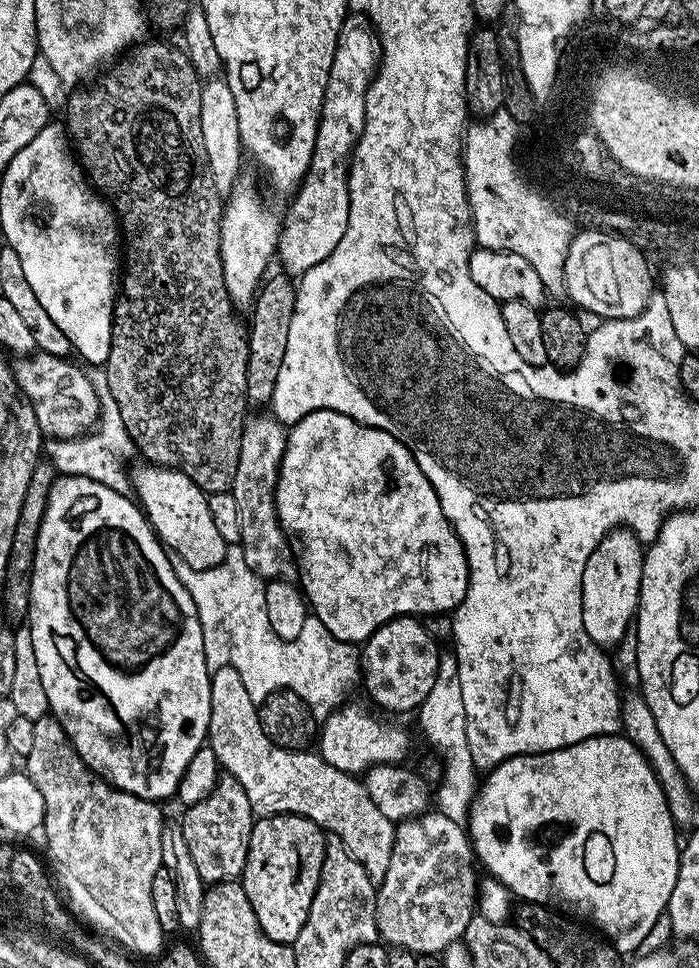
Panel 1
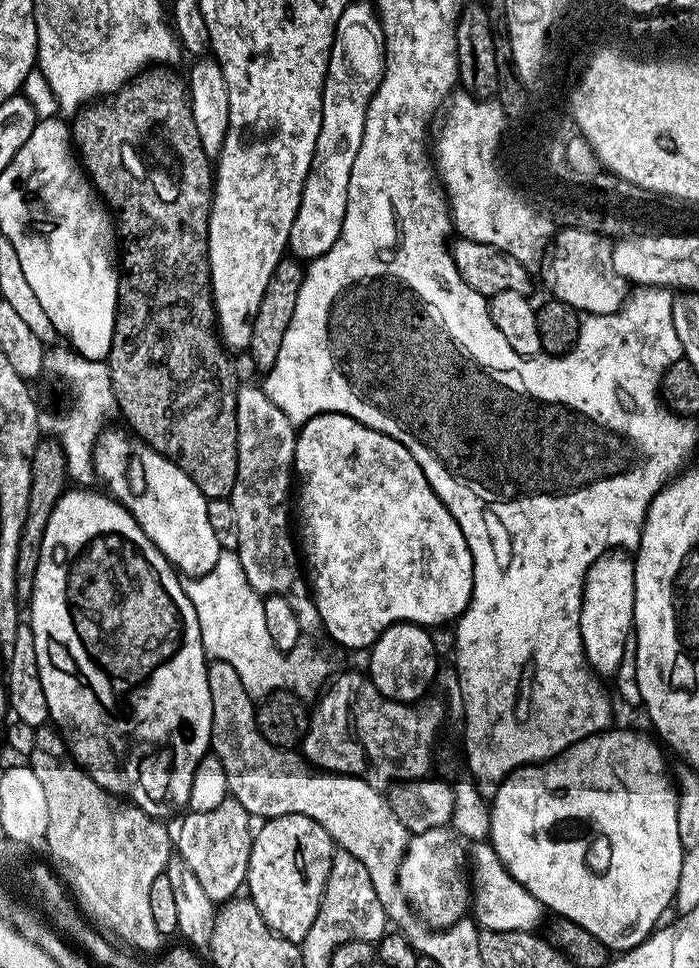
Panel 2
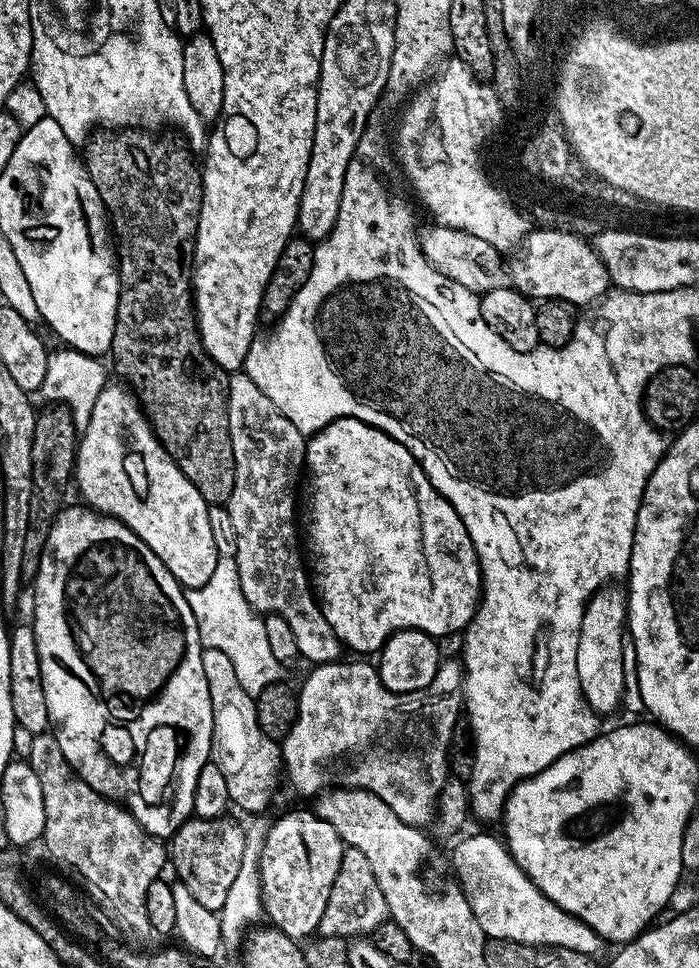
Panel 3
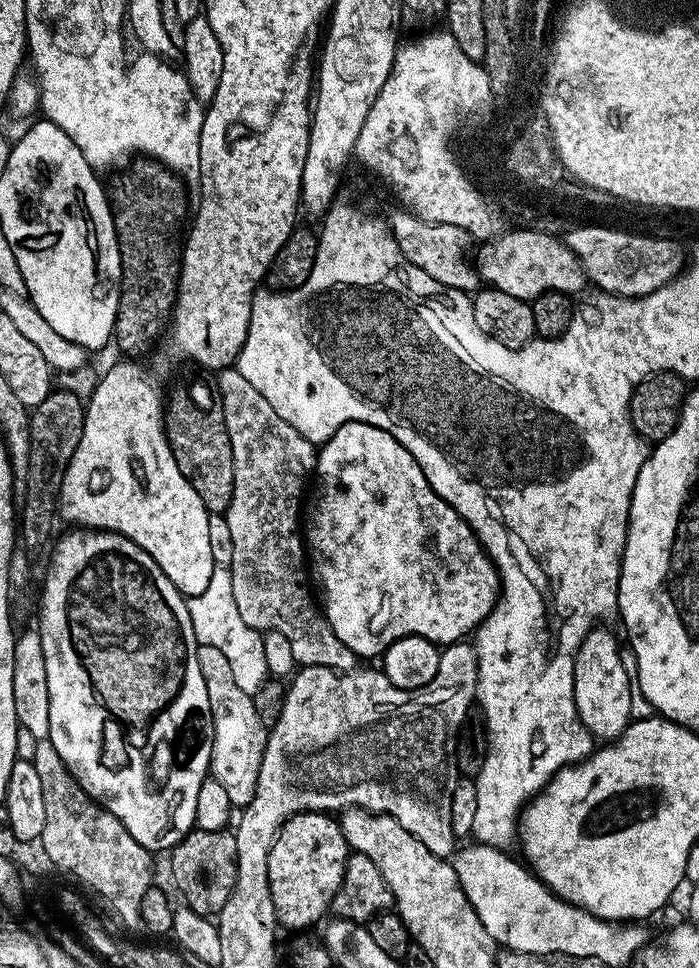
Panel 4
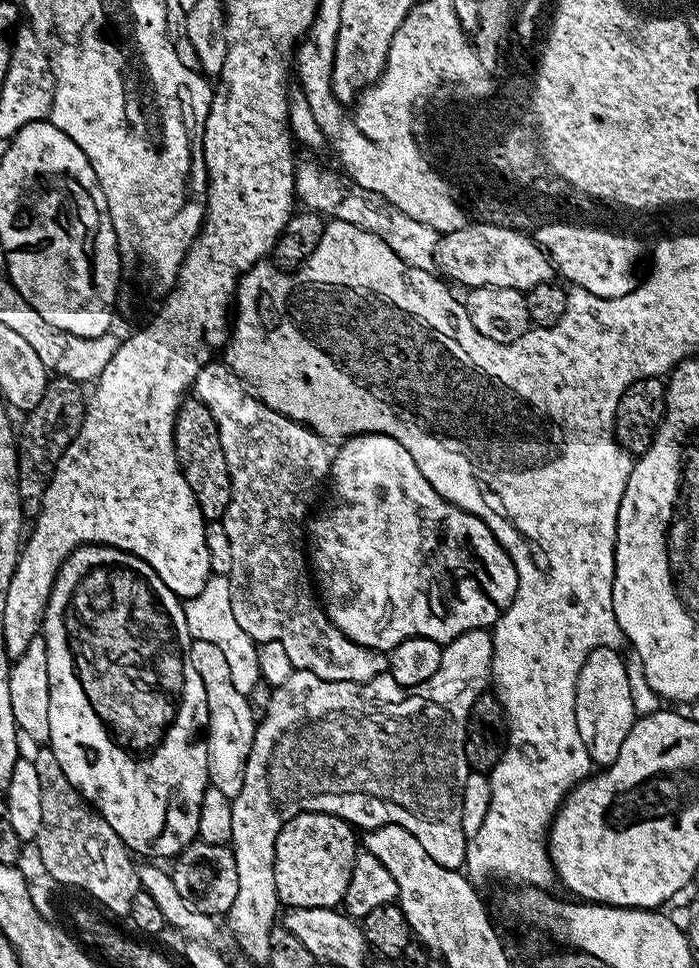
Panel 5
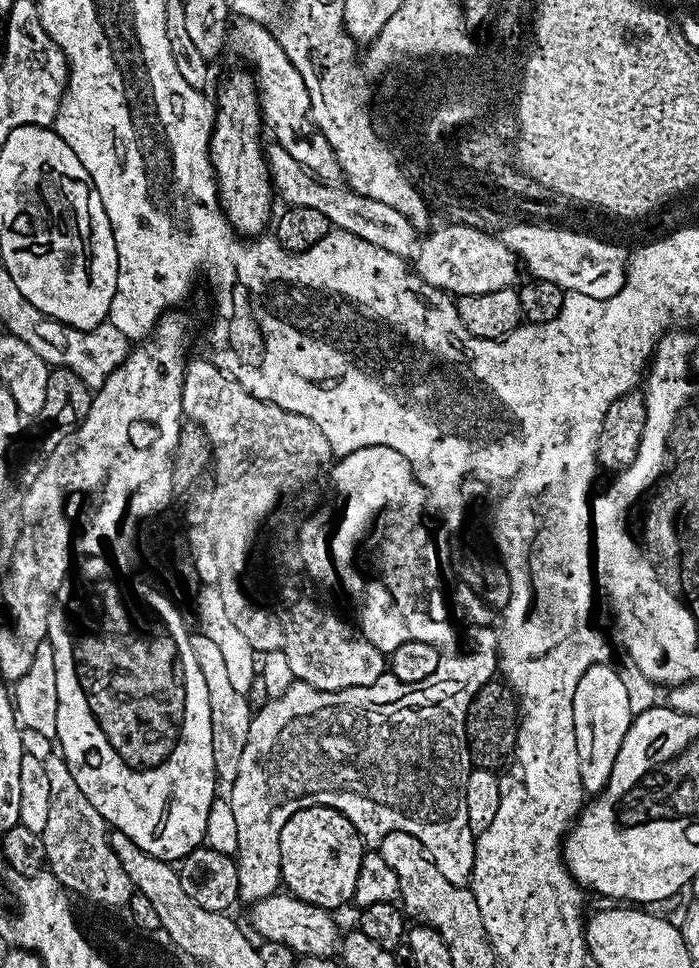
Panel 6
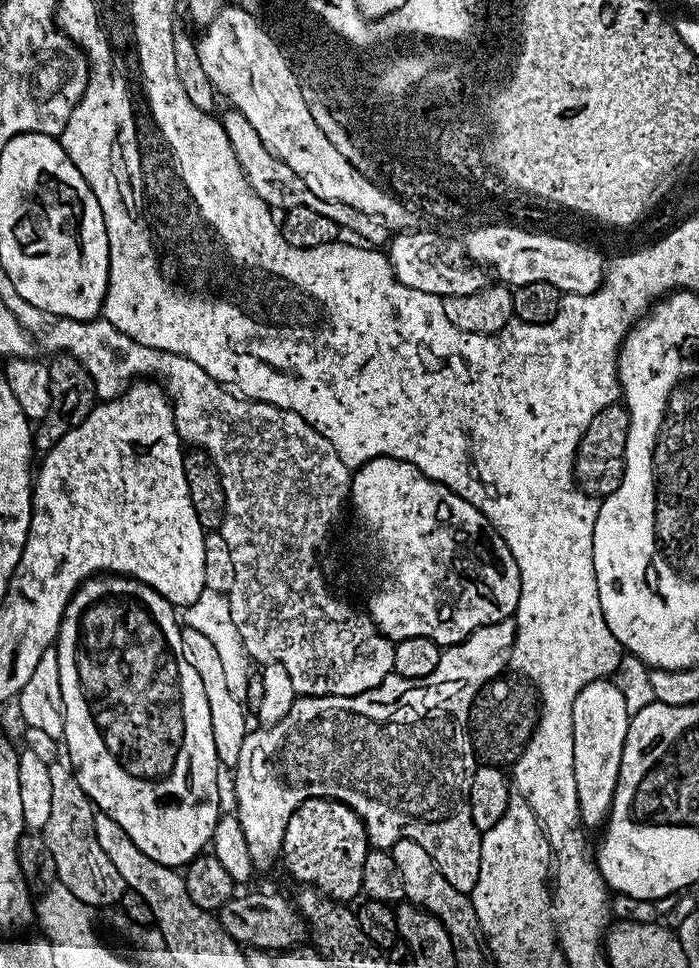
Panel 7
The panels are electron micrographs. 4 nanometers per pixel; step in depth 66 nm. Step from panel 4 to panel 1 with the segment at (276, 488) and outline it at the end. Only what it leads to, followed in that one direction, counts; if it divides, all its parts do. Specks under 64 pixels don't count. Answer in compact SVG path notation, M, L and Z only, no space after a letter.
M245 415L242 450L238 450L238 470L234 474L230 491L234 494L234 502L238 506L238 519L242 526L240 549L242 554L246 554L250 570L254 570L265 581L292 580L298 572L292 548L288 545L288 538L278 522L276 509L276 483L287 441L285 425L275 416Z

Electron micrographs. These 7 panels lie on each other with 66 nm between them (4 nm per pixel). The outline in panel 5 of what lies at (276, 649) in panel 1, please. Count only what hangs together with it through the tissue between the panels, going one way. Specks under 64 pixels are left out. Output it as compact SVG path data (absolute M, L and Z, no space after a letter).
M209 576L202 594L194 598L183 601L184 613L186 614L186 626L193 640L202 642L214 642L218 650L222 650L222 655L226 658L228 669L230 669L230 678L238 690L238 694L251 697L254 686L260 678L258 670L258 645L255 640L238 626L234 619L234 610L230 610L230 586L227 576Z

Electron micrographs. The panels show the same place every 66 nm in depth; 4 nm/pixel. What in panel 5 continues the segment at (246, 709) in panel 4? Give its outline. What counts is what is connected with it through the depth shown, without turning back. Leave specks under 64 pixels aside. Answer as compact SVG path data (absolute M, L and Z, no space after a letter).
M193 640L190 646L190 662L194 670L198 670L198 678L202 678L202 686L206 690L208 703L208 779L211 787L222 790L229 798L235 798L242 786L244 763L250 754L250 746L254 742L257 717L249 697L238 694L233 680L230 678L226 658L222 650L214 646L214 642Z

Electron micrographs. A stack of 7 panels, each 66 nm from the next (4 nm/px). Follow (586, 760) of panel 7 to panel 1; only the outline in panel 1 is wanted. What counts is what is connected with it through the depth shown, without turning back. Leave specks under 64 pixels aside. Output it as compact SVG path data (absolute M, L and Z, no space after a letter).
M613 530L598 542L594 554L586 558L586 570L582 570L582 626L586 626L592 643L602 649L615 649L633 627L636 609L640 607L644 554L635 531Z

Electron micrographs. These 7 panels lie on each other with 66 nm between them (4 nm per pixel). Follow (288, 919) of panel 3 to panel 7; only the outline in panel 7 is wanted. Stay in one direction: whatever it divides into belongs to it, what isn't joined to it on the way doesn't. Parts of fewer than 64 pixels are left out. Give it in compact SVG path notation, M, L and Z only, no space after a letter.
M313 798L302 802L288 819L282 845L282 864L301 885L323 892L333 900L352 902L362 892L362 866L370 851L364 823L342 802Z

